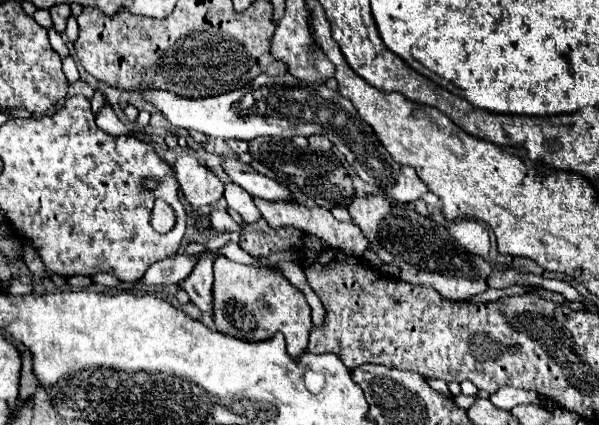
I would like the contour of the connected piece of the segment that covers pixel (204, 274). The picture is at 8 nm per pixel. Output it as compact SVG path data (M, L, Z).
M210 252L200 254L200 262L196 264L194 272L178 284L184 288L192 300L194 306L198 306L200 312L208 312L212 316L212 256Z

